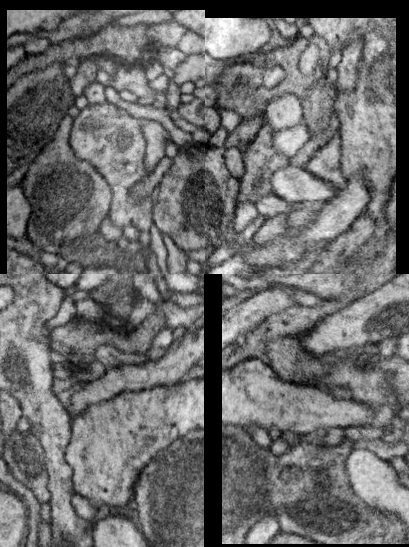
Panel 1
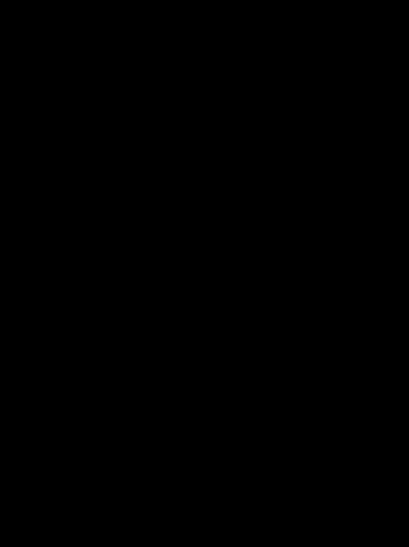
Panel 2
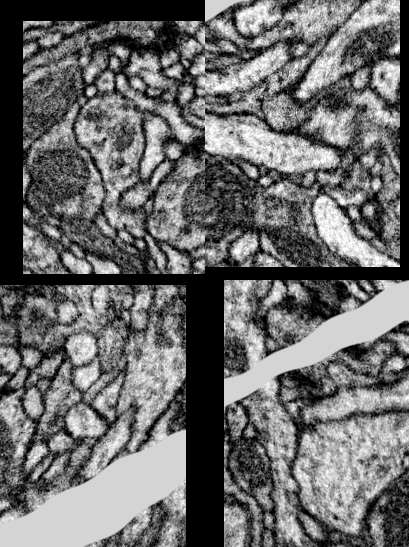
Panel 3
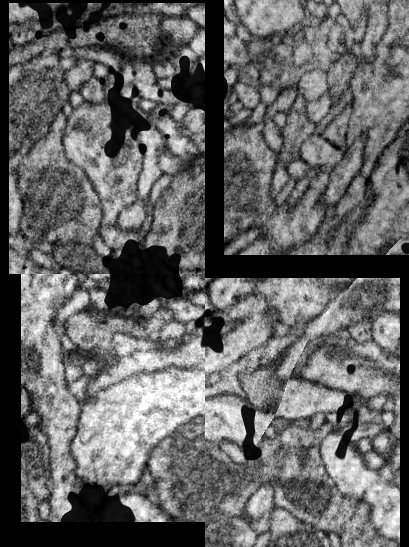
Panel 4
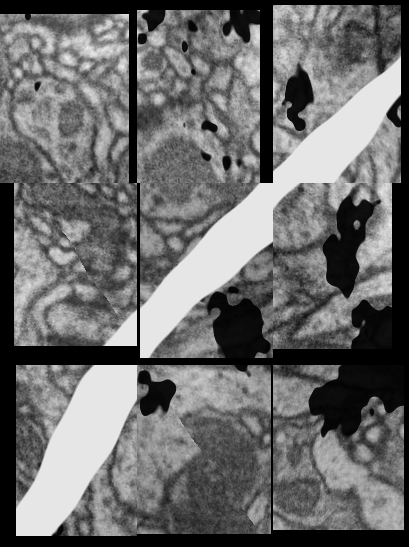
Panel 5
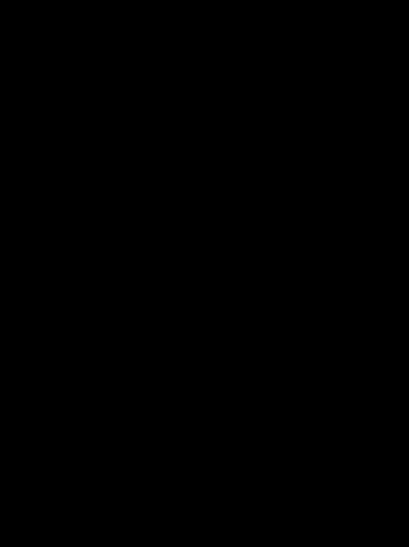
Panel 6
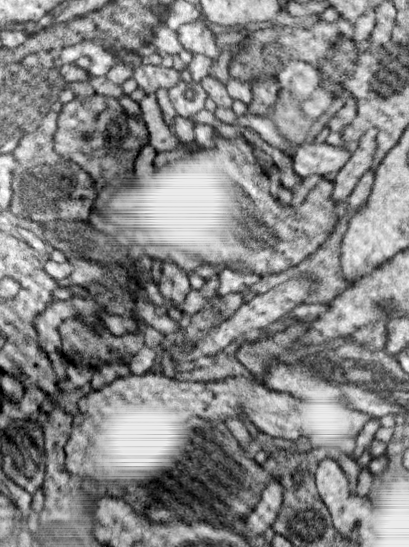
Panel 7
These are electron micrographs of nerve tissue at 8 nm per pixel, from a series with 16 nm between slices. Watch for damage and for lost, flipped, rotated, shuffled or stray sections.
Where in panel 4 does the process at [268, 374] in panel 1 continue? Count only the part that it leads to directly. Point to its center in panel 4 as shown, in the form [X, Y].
[120, 425]

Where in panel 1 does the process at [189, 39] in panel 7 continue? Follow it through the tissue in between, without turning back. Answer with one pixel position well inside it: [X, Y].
[194, 69]

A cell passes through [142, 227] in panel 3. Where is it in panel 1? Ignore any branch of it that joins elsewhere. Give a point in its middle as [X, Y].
[109, 136]

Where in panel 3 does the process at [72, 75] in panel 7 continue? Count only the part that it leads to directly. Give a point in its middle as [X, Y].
[99, 63]

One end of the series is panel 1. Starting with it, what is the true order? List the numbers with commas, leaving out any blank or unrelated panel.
1, 3, 4, 5, 7

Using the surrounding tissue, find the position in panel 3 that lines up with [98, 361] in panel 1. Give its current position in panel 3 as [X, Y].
[328, 376]

